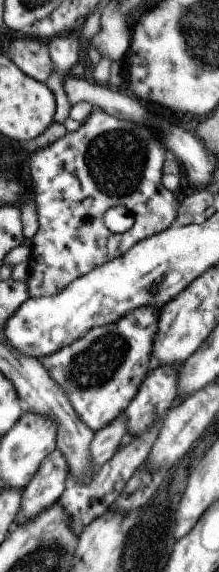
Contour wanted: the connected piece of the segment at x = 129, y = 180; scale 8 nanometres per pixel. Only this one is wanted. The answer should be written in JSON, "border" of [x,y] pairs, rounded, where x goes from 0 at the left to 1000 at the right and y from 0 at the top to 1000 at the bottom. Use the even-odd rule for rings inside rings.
{"border":[[[438,191],[361,226],[347,229],[320,229],[315,233],[306,231],[288,240],[274,240],[233,253],[178,259],[146,269],[137,276],[137,294],[151,327],[160,330],[155,350],[178,378],[178,400],[164,414],[151,418],[155,430],[128,455],[137,479],[119,491],[137,497],[137,519],[256,517],[256,514],[274,514],[292,503],[320,502],[320,497],[333,497],[338,490],[406,481],[411,476],[429,474],[429,469],[466,467],[475,462],[489,462],[511,455],[571,448],[575,441],[594,439],[594,434],[644,425],[648,420],[685,416],[685,413],[721,411],[731,406],[753,406],[776,397],[808,392],[826,353],[813,353],[813,346],[804,346],[808,336],[781,336],[767,329],[749,329],[749,322],[740,322],[740,311],[749,311],[740,294],[749,294],[749,287],[758,287],[758,264],[767,264],[767,260],[735,247],[735,233],[676,227],[658,215],[594,215],[584,212],[562,212],[539,205],[511,203],[498,196],[470,194],[466,191]],[[534,360],[584,362],[616,381],[612,395],[594,399],[584,406],[557,409],[511,406],[479,390],[479,378],[493,367]]]}

